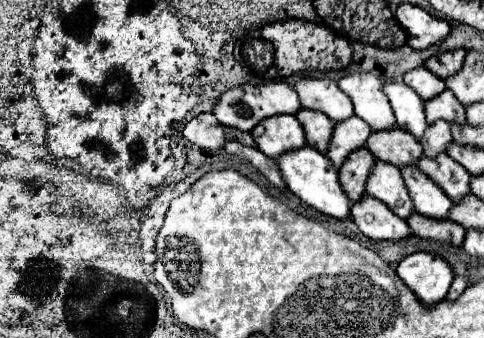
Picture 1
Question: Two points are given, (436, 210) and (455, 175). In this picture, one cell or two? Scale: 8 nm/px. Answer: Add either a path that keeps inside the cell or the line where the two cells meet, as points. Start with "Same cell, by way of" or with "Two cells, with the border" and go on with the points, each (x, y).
Two cells, with the border (417, 165), (417, 168), (437, 184), (454, 203)

